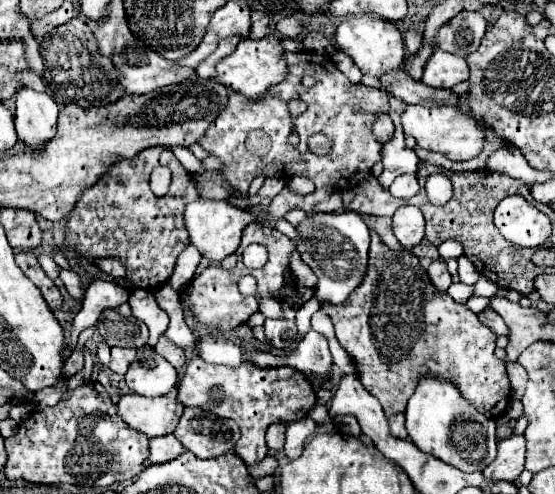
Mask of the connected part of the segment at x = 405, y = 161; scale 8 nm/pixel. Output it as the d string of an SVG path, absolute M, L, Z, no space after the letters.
M391 109L389 111L389 117L395 123L395 135L393 135L393 139L381 151L385 169L379 175L379 183L383 187L389 187L393 183L393 179L399 177L399 175L403 175L403 173L415 173L417 167L419 167L419 157L415 155L413 149L409 149L405 145L405 135L403 135L403 129L399 125L401 111L403 109Z

